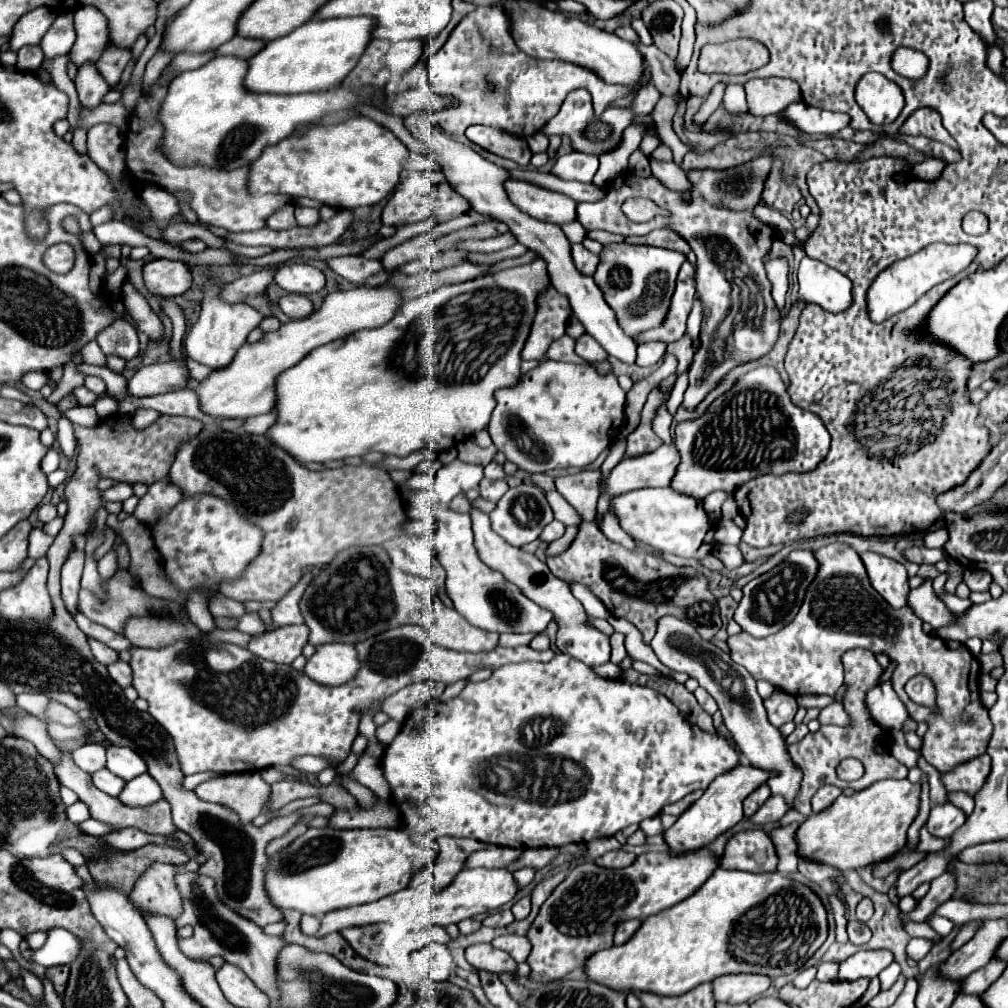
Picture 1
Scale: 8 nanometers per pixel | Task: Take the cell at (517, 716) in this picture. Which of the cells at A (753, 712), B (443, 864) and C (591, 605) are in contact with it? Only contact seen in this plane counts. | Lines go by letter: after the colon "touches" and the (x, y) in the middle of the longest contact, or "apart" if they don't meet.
A: touches (739, 751)
B: touches (466, 838)
C: apart

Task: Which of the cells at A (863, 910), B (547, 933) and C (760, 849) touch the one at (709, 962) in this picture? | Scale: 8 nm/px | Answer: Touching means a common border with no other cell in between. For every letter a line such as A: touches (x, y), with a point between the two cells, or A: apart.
A: apart
B: touches (682, 899)
C: touches (746, 871)

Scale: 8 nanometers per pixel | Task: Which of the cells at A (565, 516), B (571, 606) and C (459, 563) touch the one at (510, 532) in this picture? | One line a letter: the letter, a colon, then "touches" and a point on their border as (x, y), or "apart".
A: touches (549, 504)
B: touches (501, 536)
C: apart

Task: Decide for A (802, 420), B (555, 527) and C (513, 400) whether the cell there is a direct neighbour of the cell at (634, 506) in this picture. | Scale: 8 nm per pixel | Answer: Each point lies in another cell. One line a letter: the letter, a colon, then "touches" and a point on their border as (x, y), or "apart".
A: touches (693, 496)
B: apart
C: apart

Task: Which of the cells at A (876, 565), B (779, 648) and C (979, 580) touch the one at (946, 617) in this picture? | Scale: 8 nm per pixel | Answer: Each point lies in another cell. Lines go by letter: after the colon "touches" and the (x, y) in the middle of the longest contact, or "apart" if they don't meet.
A: touches (906, 596)
B: touches (915, 614)
C: apart

